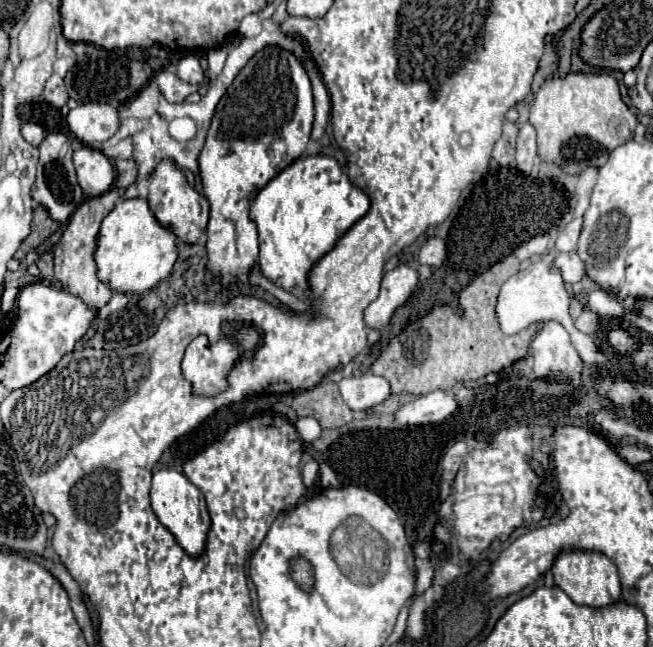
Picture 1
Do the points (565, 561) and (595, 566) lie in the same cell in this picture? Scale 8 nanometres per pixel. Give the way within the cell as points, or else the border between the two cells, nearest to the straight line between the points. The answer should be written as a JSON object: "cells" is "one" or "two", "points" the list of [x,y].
{"cells":"one","points":[[573,556],[594,557]]}

